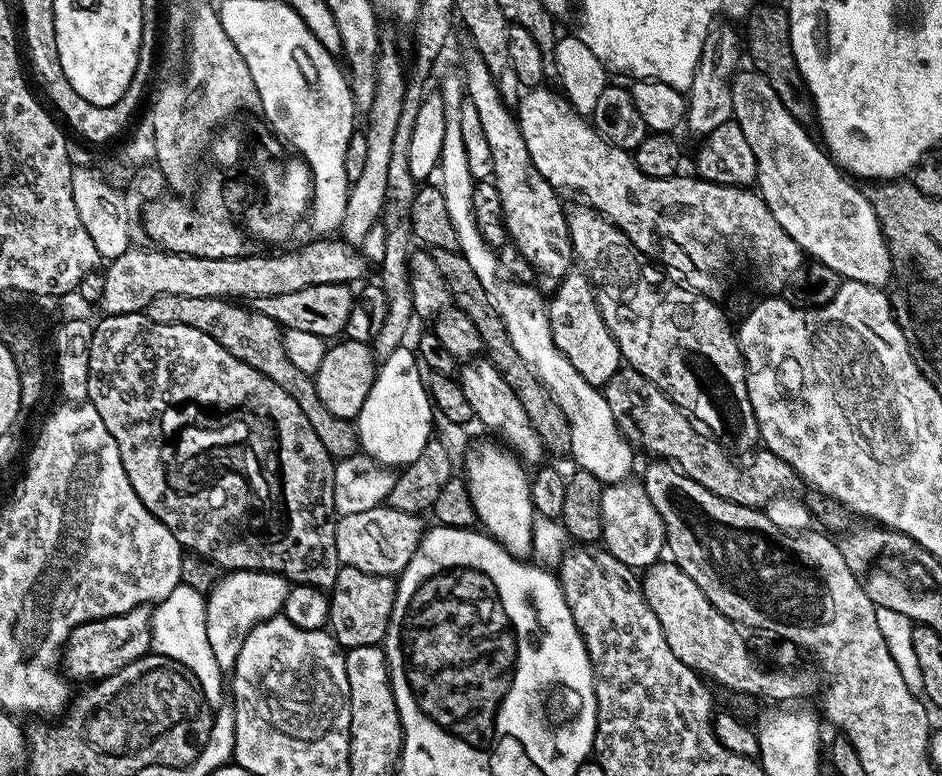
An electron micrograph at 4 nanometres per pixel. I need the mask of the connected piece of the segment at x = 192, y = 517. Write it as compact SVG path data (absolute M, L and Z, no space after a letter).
M143 312L105 315L104 320L96 320L92 329L90 342L90 374L88 375L87 403L98 410L102 422L106 422L106 430L118 442L118 454L122 458L122 466L126 470L126 478L130 478L130 486L134 486L134 494L146 506L146 510L158 522L162 522L174 534L181 549L191 555L209 560L220 570L241 572L279 572L292 584L309 584L321 590L331 590L338 578L342 565L335 550L335 528L338 513L334 506L334 457L322 446L322 438L314 434L314 426L310 426L310 418L302 414L302 406L282 390L270 378L266 378L254 366L246 366L230 350L218 346L210 334L202 334L202 330L194 330L194 326L162 326L154 322Z

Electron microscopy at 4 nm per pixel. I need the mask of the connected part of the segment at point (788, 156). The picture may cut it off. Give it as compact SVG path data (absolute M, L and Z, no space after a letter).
M755 70L744 71L737 71L731 79L732 114L734 122L742 126L742 134L746 134L750 150L754 150L755 187L766 206L770 206L774 222L778 222L778 226L782 226L782 230L790 234L790 238L804 252L805 257L811 258L815 263L830 266L830 270L837 272L844 280L857 280L872 288L883 289L884 283L887 280L889 283L894 276L892 255L880 229L878 214L874 214L874 206L870 206L867 195L852 185L855 183L817 141L817 145L812 141L809 129L799 124L790 114L790 110L782 106L782 98L774 94L774 86L766 82L764 75Z

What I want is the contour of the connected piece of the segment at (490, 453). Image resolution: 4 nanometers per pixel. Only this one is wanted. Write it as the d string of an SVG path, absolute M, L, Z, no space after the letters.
M484 440L481 444L473 443L469 447L462 463L468 493L474 502L477 521L481 525L484 523L483 531L497 540L512 556L528 558L533 555L534 521L530 476L525 465L511 451L505 450L499 443L496 444Z

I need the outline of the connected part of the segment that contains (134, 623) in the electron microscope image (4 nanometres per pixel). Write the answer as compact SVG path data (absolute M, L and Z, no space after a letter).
M145 606L126 614L91 620L75 628L62 649L62 671L65 677L72 682L104 680L110 674L118 674L122 666L130 666L130 662L149 655L152 652L152 614L153 609Z

